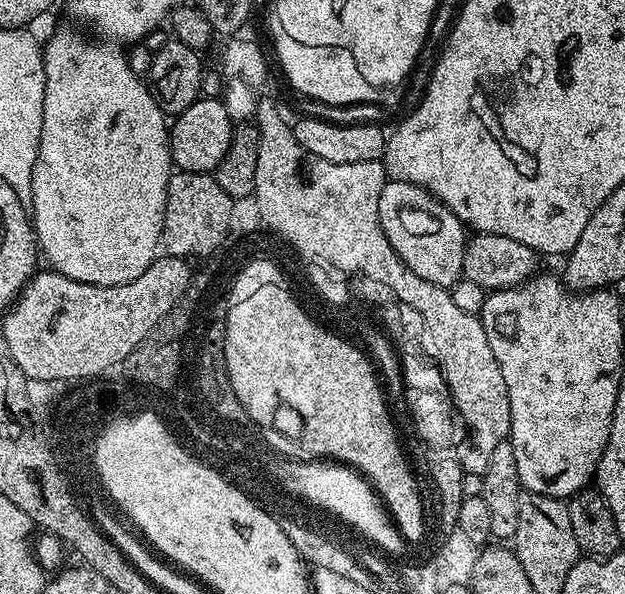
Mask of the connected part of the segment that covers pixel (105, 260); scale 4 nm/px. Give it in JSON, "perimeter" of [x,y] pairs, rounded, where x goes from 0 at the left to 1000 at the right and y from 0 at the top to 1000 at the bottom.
{"perimeter":[[[91,56],[69,76],[72,91],[72,158],[69,160],[69,221],[62,234],[62,261],[56,268],[56,288],[50,295],[50,370],[64,424],[80,439],[86,455],[125,471],[126,476],[147,480],[195,480],[222,470],[235,449],[251,438],[258,412],[258,384],[264,367],[264,330],[267,308],[274,296],[270,261],[270,219],[267,192],[251,178],[237,141],[224,128],[211,123],[202,91],[181,76],[162,69],[141,69],[123,56]]]}

